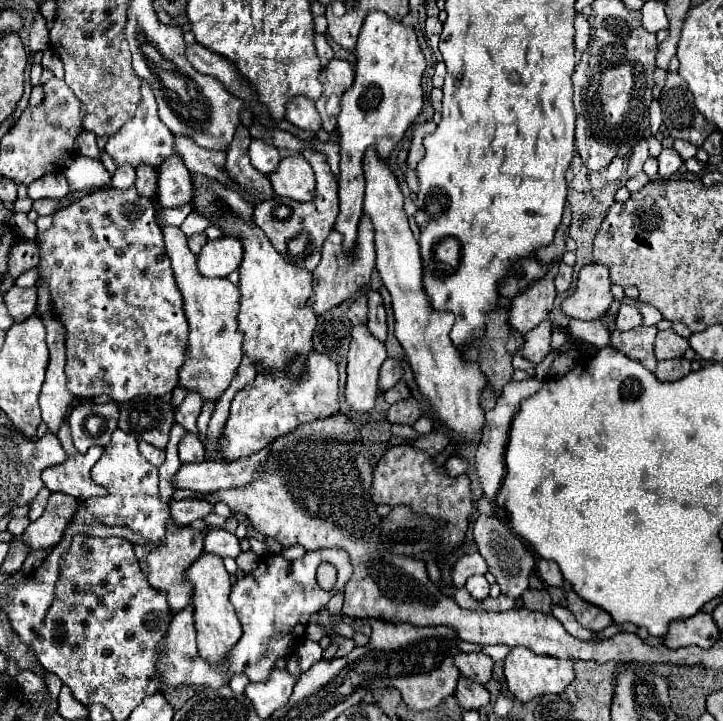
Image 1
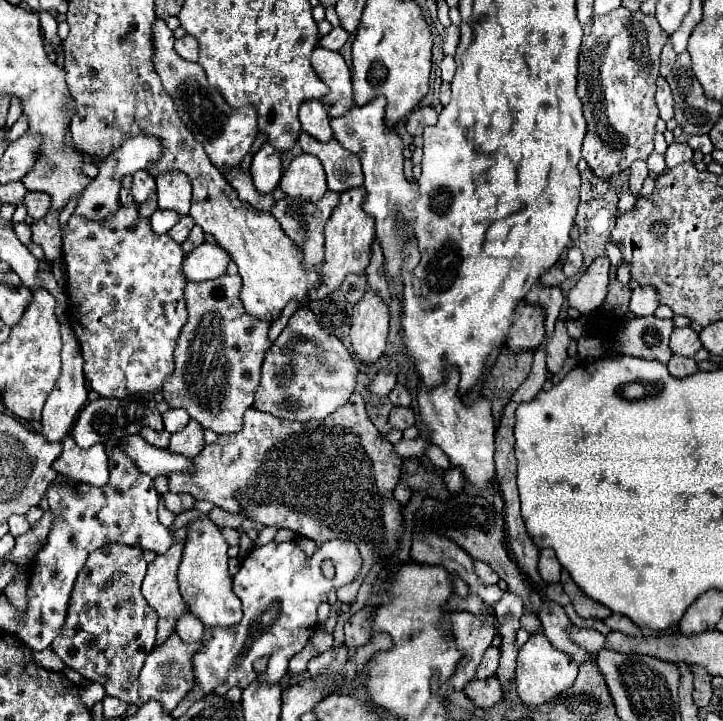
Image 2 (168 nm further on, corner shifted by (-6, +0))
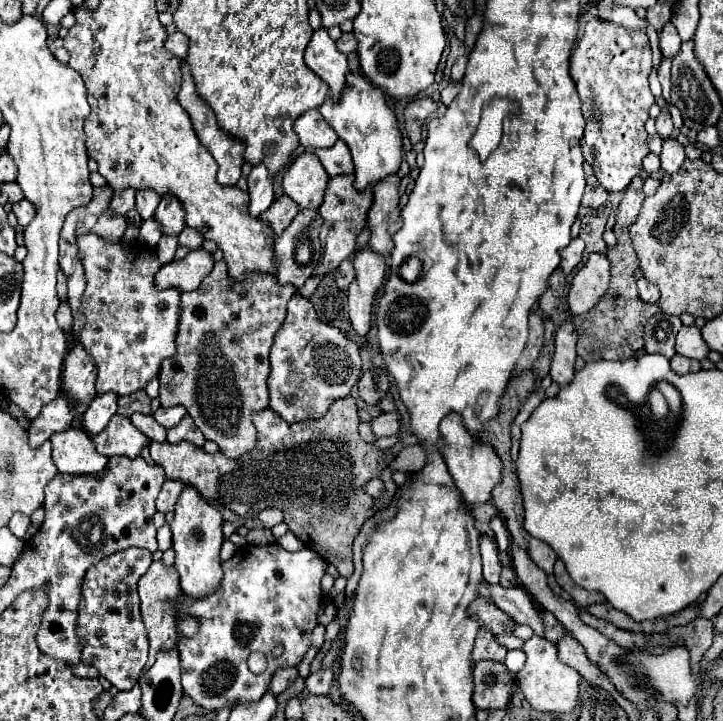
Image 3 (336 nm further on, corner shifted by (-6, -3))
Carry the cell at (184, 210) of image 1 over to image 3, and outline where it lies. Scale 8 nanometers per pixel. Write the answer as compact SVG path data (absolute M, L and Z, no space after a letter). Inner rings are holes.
M146 219L140 227L140 241L154 247L158 243L158 239L162 237L162 229L160 229L160 223L156 219Z

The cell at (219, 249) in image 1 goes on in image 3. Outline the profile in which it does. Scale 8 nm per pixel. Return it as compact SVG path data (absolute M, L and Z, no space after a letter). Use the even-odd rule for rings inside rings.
M198 249L188 253L184 259L176 259L172 263L162 265L156 273L156 285L160 289L178 287L180 291L196 291L204 277L208 277L214 269L212 253Z

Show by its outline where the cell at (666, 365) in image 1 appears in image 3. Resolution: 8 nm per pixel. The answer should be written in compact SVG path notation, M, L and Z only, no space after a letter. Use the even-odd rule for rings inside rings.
M674 355L670 359L670 367L674 373L678 375L686 375L686 373L697 372L701 369L700 362L693 359L686 359L682 355Z

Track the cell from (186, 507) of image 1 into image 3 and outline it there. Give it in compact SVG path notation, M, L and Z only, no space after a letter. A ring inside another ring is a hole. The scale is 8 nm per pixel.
M166 481L162 485L162 491L158 495L158 501L156 501L156 509L162 511L162 513L168 513L176 507L176 501L180 497L180 493L184 491L184 485L180 481Z

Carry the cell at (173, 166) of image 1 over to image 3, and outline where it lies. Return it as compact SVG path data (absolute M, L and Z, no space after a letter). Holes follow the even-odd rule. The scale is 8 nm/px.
M172 193L162 195L160 205L158 205L156 213L154 213L156 221L158 221L160 227L162 227L162 233L170 233L170 235L178 235L178 233L184 229L184 225L186 225L184 215L186 215L186 213L184 213L184 209L180 207L178 197L172 195Z

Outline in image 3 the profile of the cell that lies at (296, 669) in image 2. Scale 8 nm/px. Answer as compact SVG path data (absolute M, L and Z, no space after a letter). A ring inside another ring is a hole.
M286 667L286 669L280 669L276 673L276 677L272 677L272 685L270 685L270 691L272 693L282 693L288 685L294 683L294 679L298 677L298 667Z

